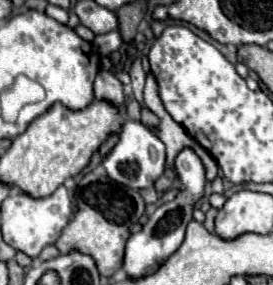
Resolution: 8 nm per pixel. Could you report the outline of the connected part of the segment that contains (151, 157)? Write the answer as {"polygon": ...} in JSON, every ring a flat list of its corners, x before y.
{"polygon":[[127,119,121,127,117,145,109,151,107,157,101,159,101,167,113,181,119,181,121,185,127,185,131,189,153,187,153,183,165,171,165,145,149,127,145,127,139,121]]}

